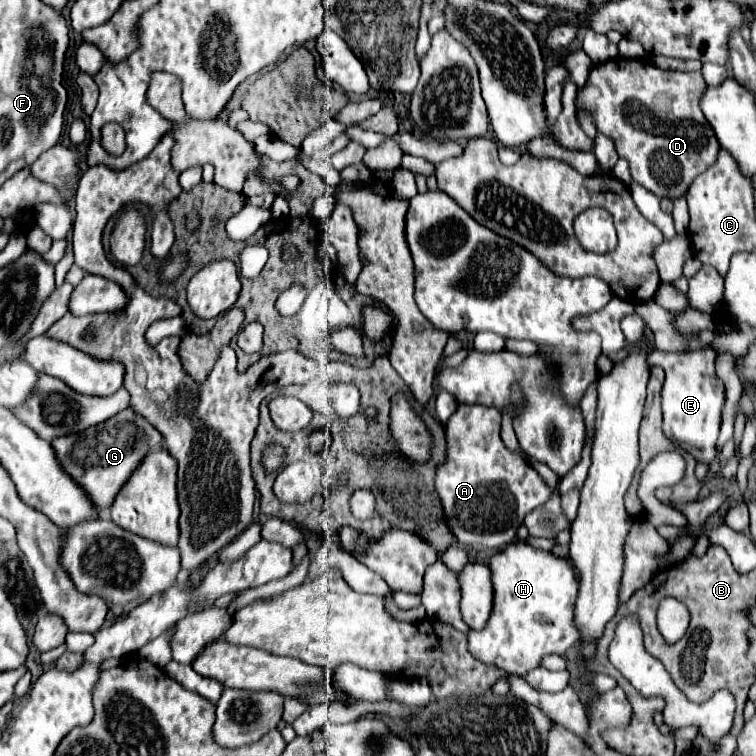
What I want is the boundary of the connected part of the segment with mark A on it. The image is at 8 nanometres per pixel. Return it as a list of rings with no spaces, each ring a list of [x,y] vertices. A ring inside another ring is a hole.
[[[458,405],[444,427],[448,461],[436,471],[436,491],[456,541],[470,547],[506,547],[516,539],[516,529],[524,523],[524,517],[544,505],[554,493],[530,463],[504,447],[500,439],[500,419],[496,409]]]

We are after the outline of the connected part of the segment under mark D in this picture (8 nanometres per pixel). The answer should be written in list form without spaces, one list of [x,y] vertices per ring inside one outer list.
[[[616,57],[602,65],[596,65],[590,71],[586,85],[578,91],[578,105],[590,109],[594,115],[596,129],[608,133],[608,137],[616,143],[618,155],[630,163],[630,173],[636,183],[650,189],[658,197],[676,199],[686,193],[698,173],[704,173],[710,165],[714,165],[720,149],[718,139],[700,109],[700,97],[704,93],[704,87],[706,81],[700,71],[664,71],[644,59],[626,57],[622,69],[622,59]]]

